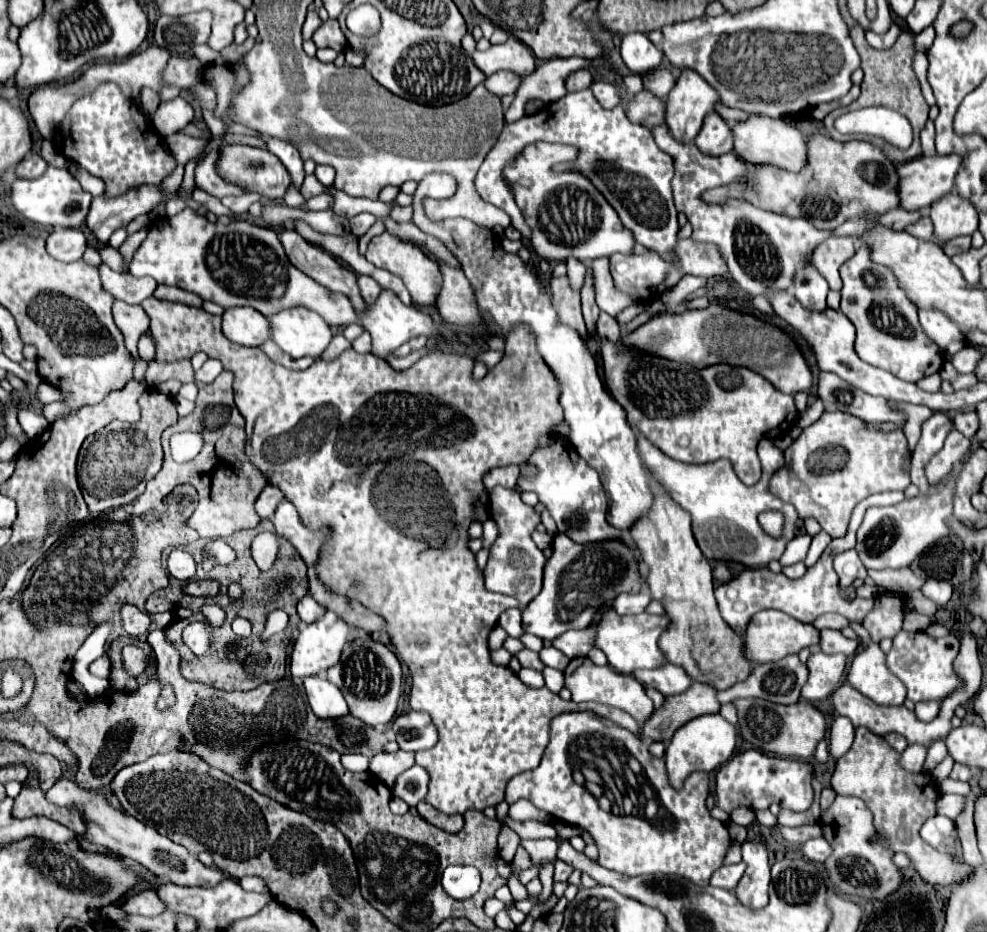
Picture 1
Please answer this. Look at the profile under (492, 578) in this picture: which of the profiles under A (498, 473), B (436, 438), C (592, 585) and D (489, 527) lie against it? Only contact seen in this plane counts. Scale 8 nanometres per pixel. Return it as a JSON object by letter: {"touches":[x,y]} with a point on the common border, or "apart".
{"A":{"touches":[502,486]},"B":{"touches":[499,592]},"C":{"touches":[541,585]},"D":{"touches":[497,531]}}

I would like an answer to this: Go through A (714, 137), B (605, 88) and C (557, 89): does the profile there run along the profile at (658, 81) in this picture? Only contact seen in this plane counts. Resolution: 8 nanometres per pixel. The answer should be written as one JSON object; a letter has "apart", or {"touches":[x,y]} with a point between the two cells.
{"A":"apart","B":"apart","C":"apart"}

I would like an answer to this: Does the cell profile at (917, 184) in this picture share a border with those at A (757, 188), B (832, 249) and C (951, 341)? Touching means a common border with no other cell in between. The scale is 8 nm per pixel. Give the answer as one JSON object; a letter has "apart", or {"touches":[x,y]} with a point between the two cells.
{"A":{"touches":[896,185]},"B":"apart","C":"apart"}

